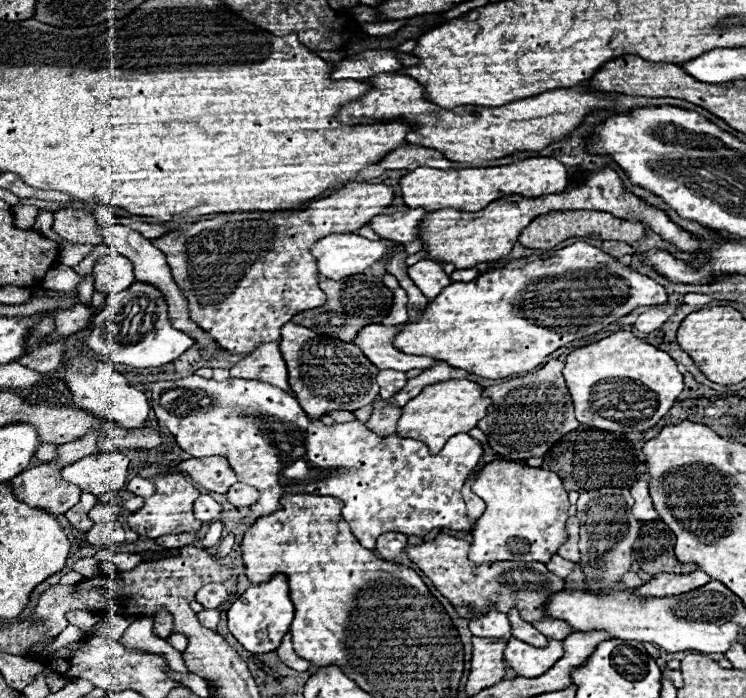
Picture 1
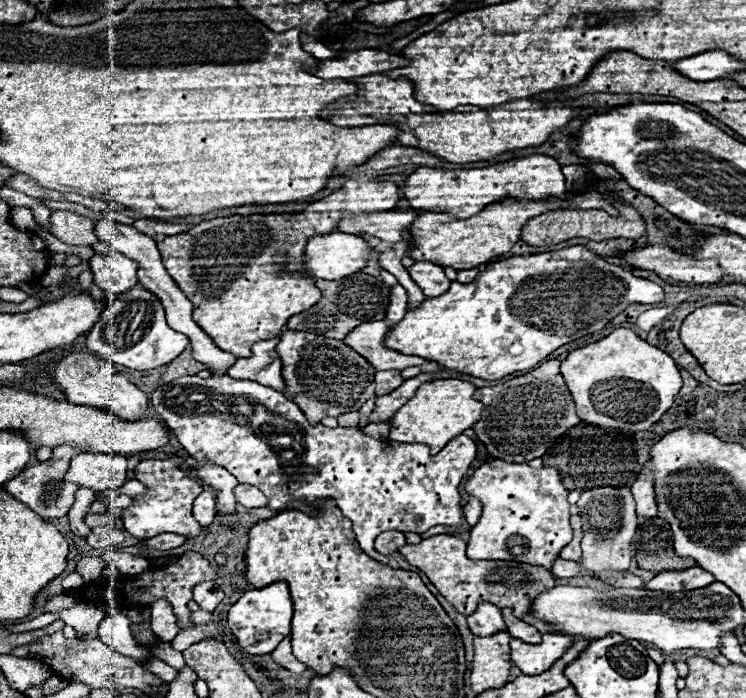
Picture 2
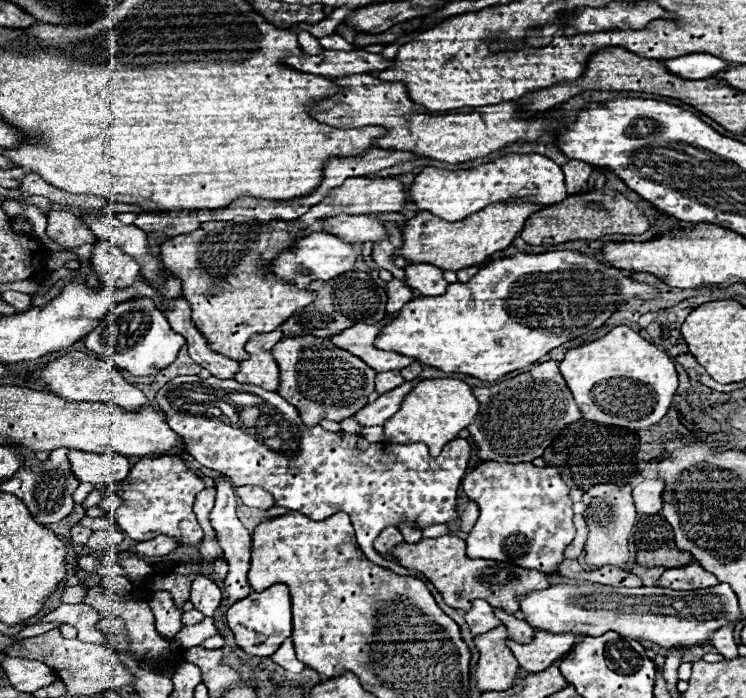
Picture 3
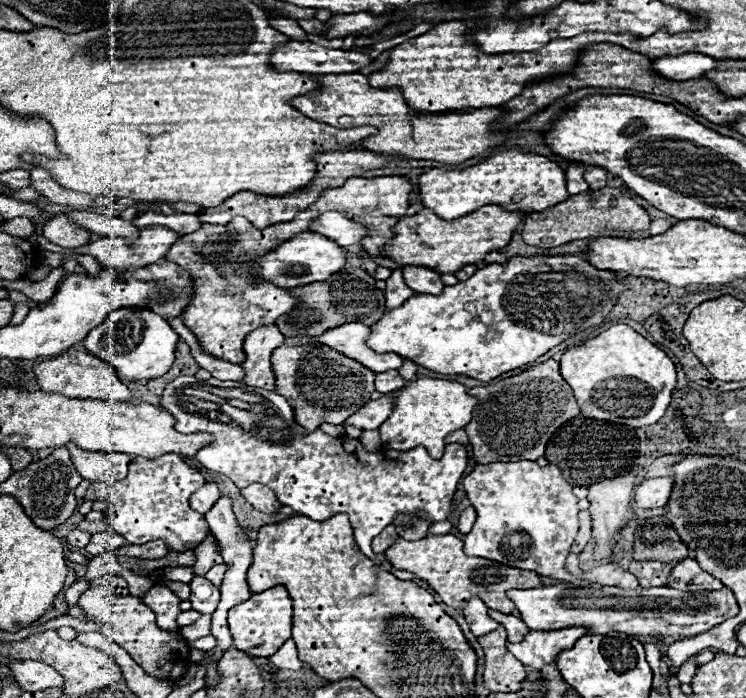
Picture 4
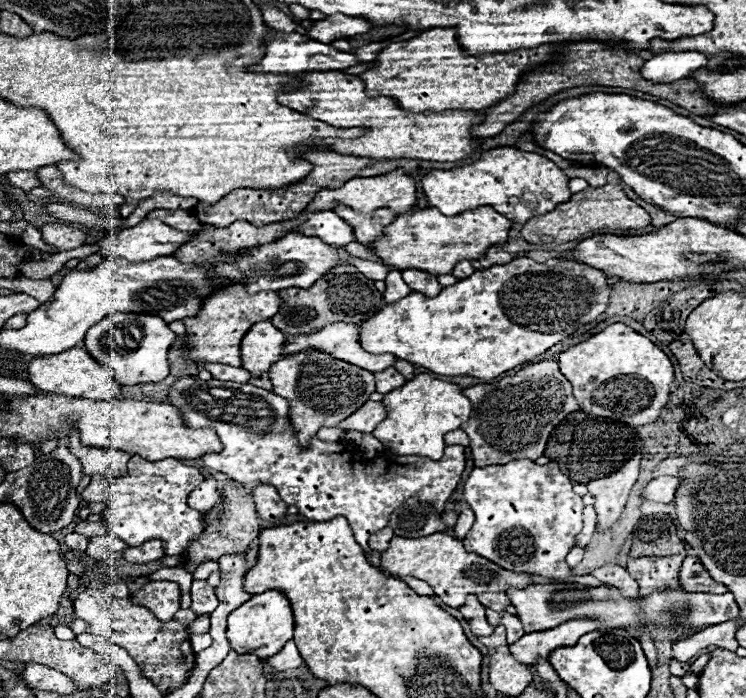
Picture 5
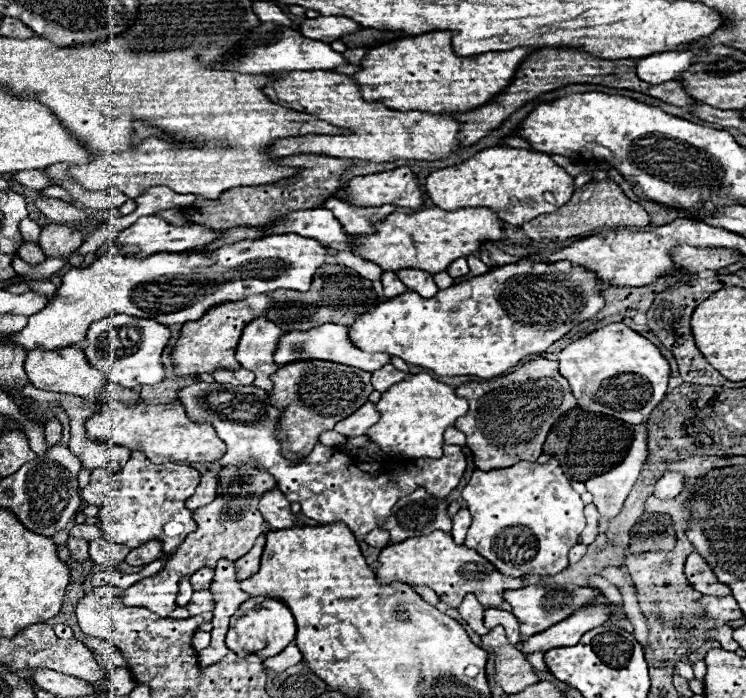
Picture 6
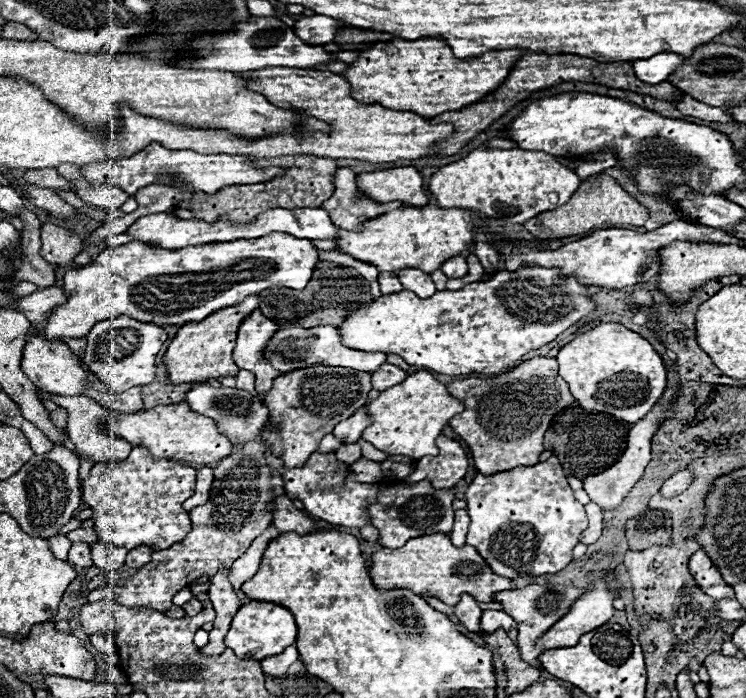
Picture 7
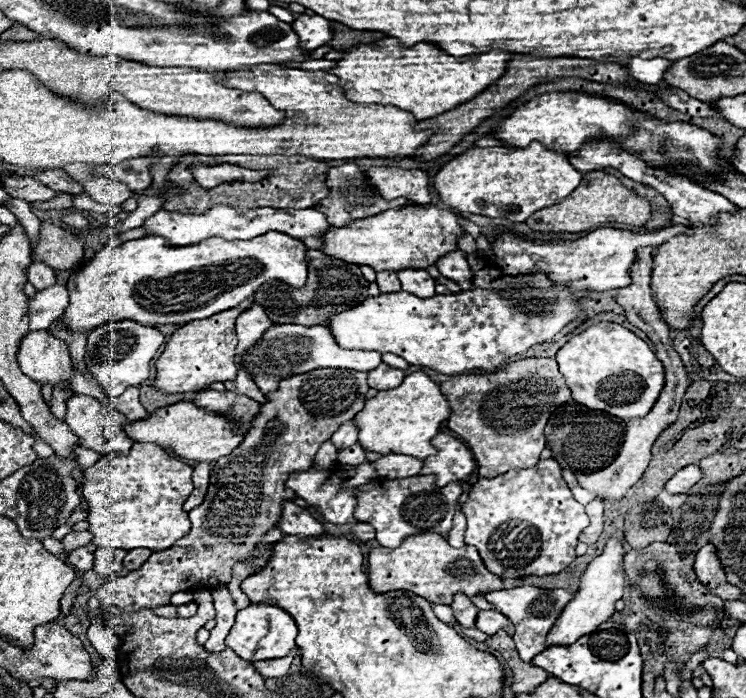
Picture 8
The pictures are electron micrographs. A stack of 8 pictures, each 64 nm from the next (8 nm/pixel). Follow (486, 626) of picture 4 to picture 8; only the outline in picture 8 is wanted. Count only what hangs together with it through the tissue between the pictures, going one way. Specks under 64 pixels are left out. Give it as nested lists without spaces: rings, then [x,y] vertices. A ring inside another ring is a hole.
[[[456,594],[454,602],[450,604],[454,610],[454,618],[462,628],[476,628],[476,614],[480,612],[466,594]]]

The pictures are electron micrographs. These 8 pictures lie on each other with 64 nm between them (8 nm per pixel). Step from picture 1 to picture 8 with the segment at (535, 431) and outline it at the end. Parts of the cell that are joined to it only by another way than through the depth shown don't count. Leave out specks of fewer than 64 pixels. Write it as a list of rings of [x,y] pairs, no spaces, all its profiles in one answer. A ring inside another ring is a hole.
[[[524,358],[512,362],[504,370],[498,370],[496,374],[458,374],[452,376],[452,380],[442,382],[440,386],[452,406],[448,428],[468,444],[478,464],[478,474],[484,478],[494,478],[512,468],[536,466],[536,462],[540,460],[540,452],[546,448],[544,426],[550,420],[550,414],[572,398],[564,376],[558,372],[558,366],[552,358]]]

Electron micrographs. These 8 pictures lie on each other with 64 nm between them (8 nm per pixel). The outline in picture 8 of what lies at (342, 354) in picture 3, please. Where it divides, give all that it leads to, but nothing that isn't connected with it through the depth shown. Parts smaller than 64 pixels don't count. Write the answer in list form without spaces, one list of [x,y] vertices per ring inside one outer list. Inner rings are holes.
[[[310,370],[308,374],[294,374],[292,378],[280,380],[278,390],[266,394],[268,402],[262,404],[262,410],[254,426],[244,436],[242,444],[234,448],[232,454],[212,462],[206,498],[198,508],[188,512],[188,518],[192,522],[190,532],[180,538],[180,542],[174,542],[174,546],[170,546],[168,550],[152,552],[152,556],[148,558],[148,562],[144,562],[142,568],[130,572],[128,576],[114,578],[102,588],[98,588],[96,596],[100,598],[100,602],[104,606],[112,604],[116,608],[136,612],[140,608],[166,606],[170,604],[170,596],[182,590],[202,590],[214,588],[218,582],[230,582],[232,566],[240,560],[248,560],[260,538],[270,528],[276,528],[282,514],[282,502],[296,498],[296,494],[286,488],[288,474],[308,470],[314,462],[320,444],[328,440],[342,422],[352,420],[364,408],[366,392],[370,390],[366,378],[368,374],[356,370]]]

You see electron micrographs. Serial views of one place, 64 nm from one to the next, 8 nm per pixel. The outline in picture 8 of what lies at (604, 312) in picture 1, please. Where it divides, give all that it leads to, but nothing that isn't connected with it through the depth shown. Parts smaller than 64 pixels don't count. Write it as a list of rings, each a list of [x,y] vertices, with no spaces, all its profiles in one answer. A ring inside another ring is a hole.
[[[518,274],[518,276],[500,276],[492,282],[490,288],[462,290],[456,294],[434,294],[432,298],[418,298],[410,292],[390,292],[374,298],[366,298],[360,306],[336,314],[328,328],[332,330],[336,342],[342,348],[356,350],[376,350],[376,352],[392,352],[402,356],[408,364],[430,368],[440,374],[456,376],[466,374],[470,370],[496,372],[510,364],[516,356],[524,354],[528,348],[552,340],[566,324],[578,318],[582,312],[580,296],[566,286],[554,284],[548,274]]]

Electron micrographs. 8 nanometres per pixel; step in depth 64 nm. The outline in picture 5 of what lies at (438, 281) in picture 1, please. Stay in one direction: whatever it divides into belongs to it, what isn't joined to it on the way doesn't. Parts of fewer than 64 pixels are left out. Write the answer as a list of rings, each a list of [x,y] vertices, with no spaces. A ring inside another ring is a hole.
[[[416,268],[402,270],[402,278],[414,292],[422,292],[426,296],[436,296],[442,290],[438,278],[424,270],[416,270]]]

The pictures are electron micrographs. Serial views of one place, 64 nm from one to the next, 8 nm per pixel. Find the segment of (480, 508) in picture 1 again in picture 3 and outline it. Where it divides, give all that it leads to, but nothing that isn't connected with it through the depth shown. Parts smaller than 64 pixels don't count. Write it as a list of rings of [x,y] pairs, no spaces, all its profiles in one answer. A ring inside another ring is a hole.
[[[470,502],[470,504],[466,506],[466,510],[462,512],[462,518],[460,518],[460,526],[462,526],[464,532],[470,532],[470,530],[472,530],[472,526],[474,526],[476,520],[478,520],[478,514],[480,514],[480,508],[476,506],[476,502]]]

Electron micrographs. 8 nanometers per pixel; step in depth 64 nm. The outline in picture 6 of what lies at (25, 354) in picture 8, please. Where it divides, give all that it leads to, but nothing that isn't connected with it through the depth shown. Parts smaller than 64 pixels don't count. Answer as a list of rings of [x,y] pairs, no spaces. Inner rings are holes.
[[[62,348],[62,350],[50,350],[50,352],[32,350],[32,352],[28,352],[24,368],[26,368],[28,380],[36,388],[42,388],[48,392],[60,392],[60,394],[72,394],[72,396],[96,400],[108,386],[106,374],[92,368],[80,348]]]

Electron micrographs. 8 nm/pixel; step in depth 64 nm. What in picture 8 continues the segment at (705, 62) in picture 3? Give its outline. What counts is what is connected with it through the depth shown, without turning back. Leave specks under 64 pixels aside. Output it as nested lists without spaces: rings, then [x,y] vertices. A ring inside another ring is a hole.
[[[632,58],[626,68],[630,70],[630,76],[636,78],[642,84],[660,84],[664,78],[664,72],[672,66],[672,60],[668,58],[652,58],[652,60],[642,60],[642,58]]]

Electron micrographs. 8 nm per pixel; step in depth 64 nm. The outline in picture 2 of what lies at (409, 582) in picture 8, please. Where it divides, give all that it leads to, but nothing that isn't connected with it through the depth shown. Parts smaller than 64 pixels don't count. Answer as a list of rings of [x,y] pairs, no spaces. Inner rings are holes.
[[[438,534],[422,540],[420,544],[406,544],[400,548],[400,554],[416,568],[420,568],[438,592],[464,616],[472,614],[482,602],[492,602],[498,608],[512,608],[518,618],[530,614],[536,594],[556,586],[556,580],[550,570],[532,564],[520,562],[472,562],[466,558],[466,542],[450,534]]]

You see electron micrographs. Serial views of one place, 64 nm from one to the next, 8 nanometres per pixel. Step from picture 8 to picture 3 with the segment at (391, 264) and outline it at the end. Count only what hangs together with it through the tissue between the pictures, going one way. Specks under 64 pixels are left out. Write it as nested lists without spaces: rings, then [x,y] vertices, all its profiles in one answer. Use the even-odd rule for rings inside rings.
[[[496,202],[486,206],[484,210],[460,220],[446,222],[444,218],[436,218],[428,212],[418,212],[406,224],[402,224],[402,248],[396,250],[398,256],[404,256],[412,264],[434,264],[442,270],[464,270],[468,266],[476,266],[486,262],[494,252],[506,250],[522,232],[528,216],[536,214],[544,206],[536,204],[514,204],[514,202]]]

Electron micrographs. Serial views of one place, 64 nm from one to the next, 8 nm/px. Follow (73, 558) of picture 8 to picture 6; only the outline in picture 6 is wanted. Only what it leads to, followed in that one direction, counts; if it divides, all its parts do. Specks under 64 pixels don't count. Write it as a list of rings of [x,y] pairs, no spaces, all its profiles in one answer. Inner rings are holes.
[[[68,538],[68,550],[72,552],[74,560],[86,560],[88,558],[88,540],[84,538]]]

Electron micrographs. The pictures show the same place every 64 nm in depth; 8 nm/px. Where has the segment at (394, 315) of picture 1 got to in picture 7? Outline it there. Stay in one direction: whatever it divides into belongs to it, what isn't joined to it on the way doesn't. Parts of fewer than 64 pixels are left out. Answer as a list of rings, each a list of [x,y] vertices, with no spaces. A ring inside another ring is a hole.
[[[380,272],[378,282],[380,282],[382,294],[396,294],[396,292],[402,292],[404,290],[404,286],[400,284],[400,280],[392,272]]]

